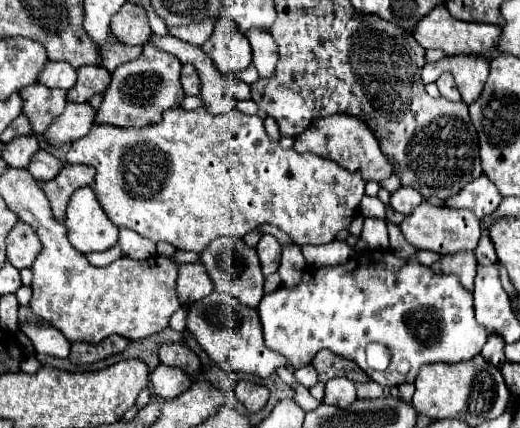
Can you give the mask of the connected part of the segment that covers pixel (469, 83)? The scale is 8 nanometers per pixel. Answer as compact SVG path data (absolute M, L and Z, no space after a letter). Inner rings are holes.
M445 57L437 63L425 63L425 67L421 69L421 79L423 83L431 83L443 71L453 73L461 99L471 105L483 93L489 75L489 63L485 61L485 57Z

